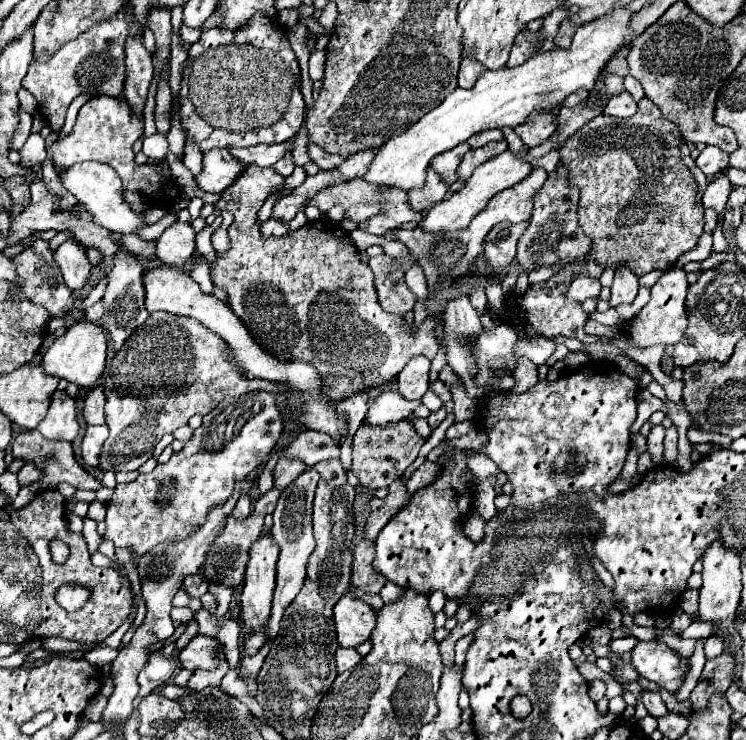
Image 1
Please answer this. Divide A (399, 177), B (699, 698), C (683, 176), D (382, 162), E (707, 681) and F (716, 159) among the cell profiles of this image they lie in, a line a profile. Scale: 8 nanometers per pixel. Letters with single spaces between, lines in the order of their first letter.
A D
B E
C
F

